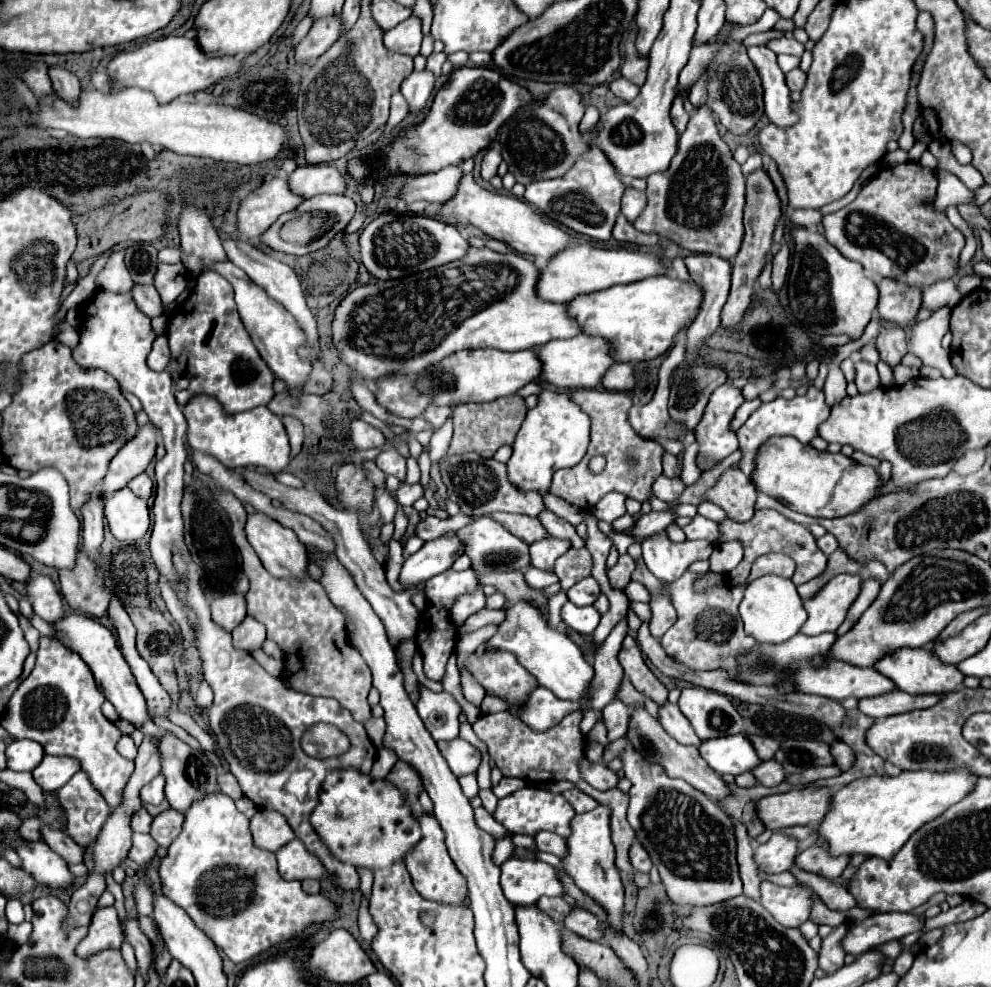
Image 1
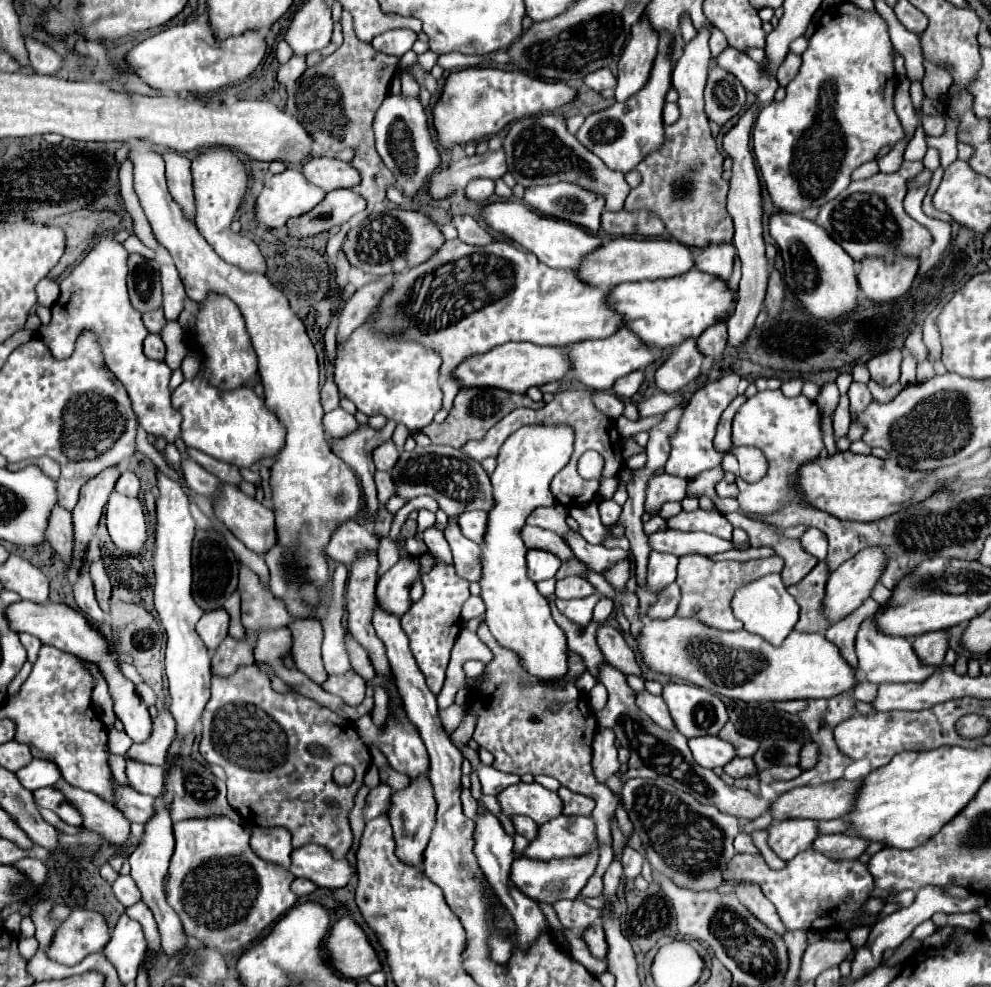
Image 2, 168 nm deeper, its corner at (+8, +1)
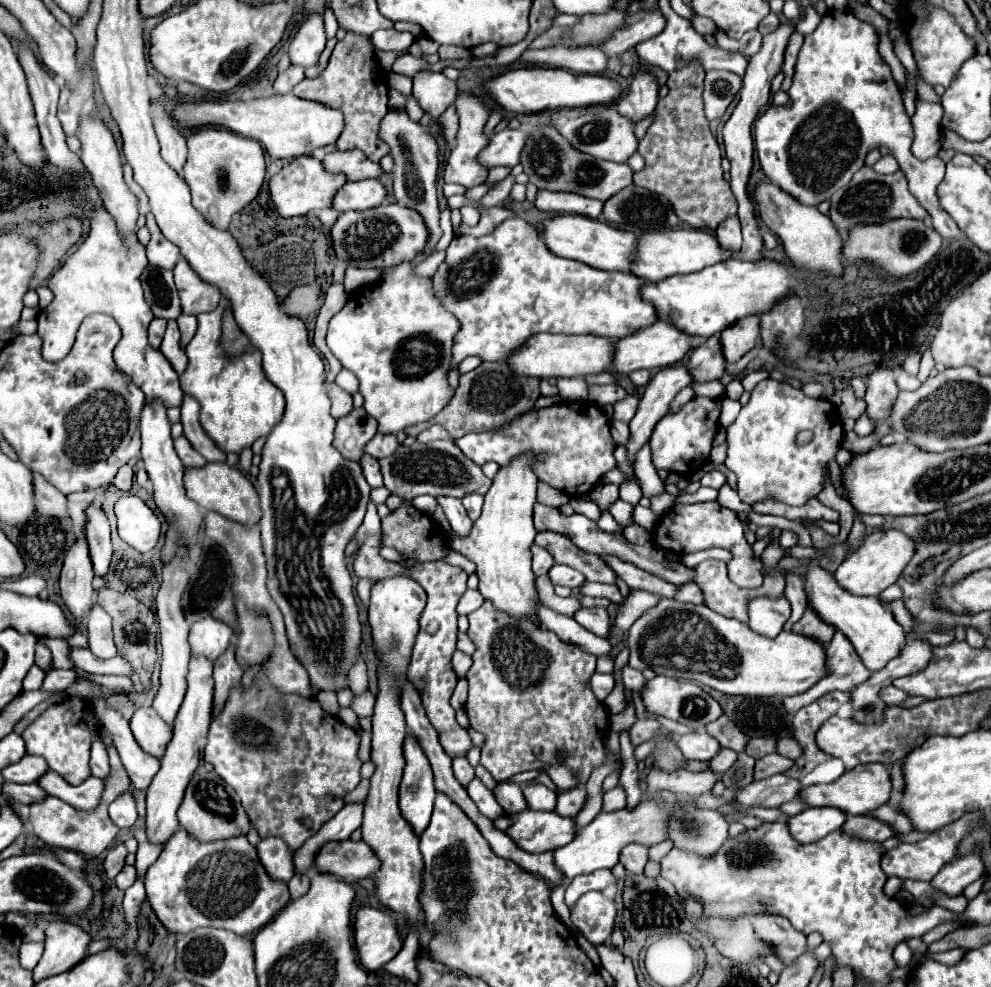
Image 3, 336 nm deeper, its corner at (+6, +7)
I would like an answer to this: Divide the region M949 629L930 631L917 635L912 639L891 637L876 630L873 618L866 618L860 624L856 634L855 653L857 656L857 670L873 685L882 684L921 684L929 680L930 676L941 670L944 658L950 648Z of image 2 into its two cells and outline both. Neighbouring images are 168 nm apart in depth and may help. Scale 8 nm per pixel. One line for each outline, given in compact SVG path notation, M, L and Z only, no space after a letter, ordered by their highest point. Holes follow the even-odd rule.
M866 618L860 624L860 630L856 634L855 653L857 656L857 670L863 672L863 676L873 685L882 684L921 684L929 680L930 676L941 670L939 665L928 665L914 651L912 639L891 637L876 630L873 618Z
M949 629L930 631L912 638L912 644L922 662L941 666L950 648L950 637Z

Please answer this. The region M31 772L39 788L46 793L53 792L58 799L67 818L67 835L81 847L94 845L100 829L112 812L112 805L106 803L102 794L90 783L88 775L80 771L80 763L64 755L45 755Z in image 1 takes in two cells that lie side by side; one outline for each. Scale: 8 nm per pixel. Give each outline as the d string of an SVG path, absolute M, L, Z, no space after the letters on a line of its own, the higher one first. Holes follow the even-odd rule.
M45 755L31 772L39 788L46 793L54 793L62 789L62 786L66 785L79 771L80 763L75 761L75 758Z
M85 772L74 774L62 789L54 791L67 818L67 835L81 847L94 845L112 805L90 783Z

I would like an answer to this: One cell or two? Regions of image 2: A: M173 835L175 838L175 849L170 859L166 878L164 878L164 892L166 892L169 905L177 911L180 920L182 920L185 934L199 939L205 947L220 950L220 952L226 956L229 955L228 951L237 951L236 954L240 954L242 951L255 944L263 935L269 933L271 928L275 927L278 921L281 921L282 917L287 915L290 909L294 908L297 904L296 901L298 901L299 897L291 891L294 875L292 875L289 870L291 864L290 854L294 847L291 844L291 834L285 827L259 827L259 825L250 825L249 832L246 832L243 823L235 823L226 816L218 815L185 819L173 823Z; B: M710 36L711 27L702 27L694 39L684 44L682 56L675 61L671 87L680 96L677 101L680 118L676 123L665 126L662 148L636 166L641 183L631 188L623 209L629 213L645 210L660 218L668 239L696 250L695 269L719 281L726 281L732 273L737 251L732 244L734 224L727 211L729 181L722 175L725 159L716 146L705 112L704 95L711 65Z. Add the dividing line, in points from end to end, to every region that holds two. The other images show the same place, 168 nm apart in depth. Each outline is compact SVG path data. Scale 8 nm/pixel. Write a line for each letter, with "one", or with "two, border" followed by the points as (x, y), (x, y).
A: two, border (249, 832), (249, 846), (261, 858), (282, 864), (288, 868)
B: two, border (731, 244), (711, 244), (701, 249), (695, 249)

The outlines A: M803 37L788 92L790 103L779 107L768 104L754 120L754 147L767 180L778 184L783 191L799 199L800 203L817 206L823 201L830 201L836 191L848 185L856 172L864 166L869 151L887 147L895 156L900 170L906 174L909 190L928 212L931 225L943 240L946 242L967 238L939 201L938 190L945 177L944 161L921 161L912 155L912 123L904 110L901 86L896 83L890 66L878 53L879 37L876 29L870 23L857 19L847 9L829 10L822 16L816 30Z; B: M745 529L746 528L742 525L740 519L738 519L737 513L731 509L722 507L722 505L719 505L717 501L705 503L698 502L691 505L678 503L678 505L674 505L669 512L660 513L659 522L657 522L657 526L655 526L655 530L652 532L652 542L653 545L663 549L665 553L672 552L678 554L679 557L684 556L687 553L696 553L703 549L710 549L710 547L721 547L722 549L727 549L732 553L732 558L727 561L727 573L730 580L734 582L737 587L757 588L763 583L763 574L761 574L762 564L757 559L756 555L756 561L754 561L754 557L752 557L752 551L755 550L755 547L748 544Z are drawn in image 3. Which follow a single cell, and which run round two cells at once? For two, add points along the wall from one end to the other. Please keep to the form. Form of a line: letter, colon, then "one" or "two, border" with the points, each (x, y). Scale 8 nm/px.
A: one
B: one

